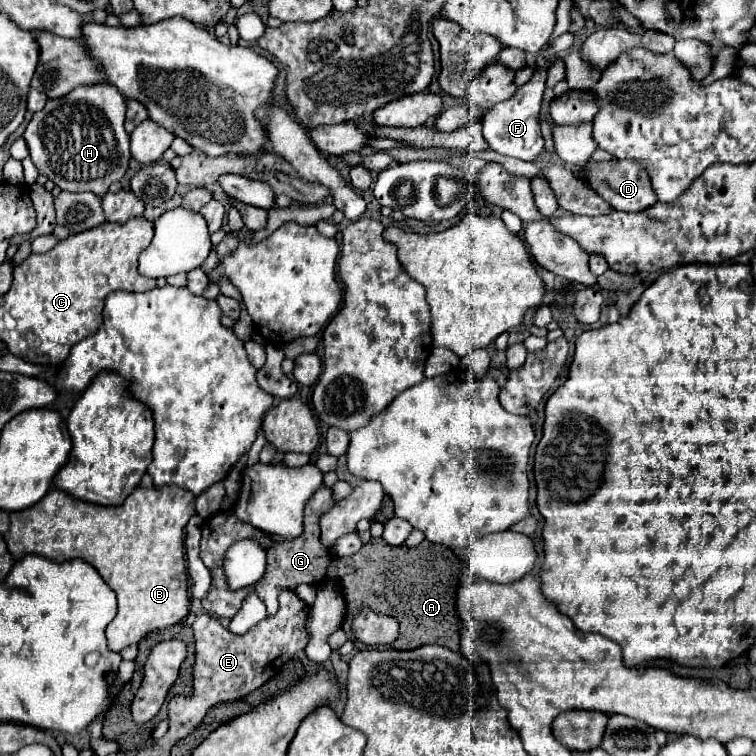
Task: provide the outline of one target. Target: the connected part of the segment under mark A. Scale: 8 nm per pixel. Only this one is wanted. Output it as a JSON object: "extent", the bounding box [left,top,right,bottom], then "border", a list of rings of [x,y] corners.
{"extent":[323,538,463,650],"border":[[[371,538],[357,554],[347,558],[337,558],[337,560],[333,558],[331,564],[327,566],[323,580],[339,582],[341,594],[347,604],[347,612],[349,608],[359,608],[361,604],[365,604],[369,608],[375,608],[375,612],[379,614],[397,618],[399,638],[391,644],[393,648],[413,650],[425,644],[439,644],[439,646],[447,646],[449,650],[459,650],[461,624],[455,622],[457,620],[455,606],[457,606],[457,588],[461,580],[461,568],[463,564],[459,562],[459,556],[453,550],[443,548],[439,544],[423,540],[419,546],[407,548],[407,546],[387,546],[381,538]]]}

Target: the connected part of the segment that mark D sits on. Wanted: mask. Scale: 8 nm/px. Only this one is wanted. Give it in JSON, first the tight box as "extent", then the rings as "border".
{"extent":[585,158,657,212],"border":[[[611,158],[603,162],[589,160],[587,170],[585,170],[585,182],[615,210],[637,212],[657,202],[647,170],[641,164],[635,164],[635,160],[619,160],[619,158]]]}

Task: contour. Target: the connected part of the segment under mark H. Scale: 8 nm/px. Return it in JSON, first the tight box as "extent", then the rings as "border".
{"extent":[23,84,131,196],"border":[[[93,84],[93,86],[79,86],[63,98],[47,100],[45,108],[35,112],[31,122],[25,128],[23,138],[29,146],[29,156],[39,170],[39,174],[47,176],[55,182],[61,190],[67,192],[93,192],[103,196],[113,182],[119,182],[129,166],[131,152],[129,152],[129,134],[123,128],[125,122],[125,98],[117,92],[113,84]]]}

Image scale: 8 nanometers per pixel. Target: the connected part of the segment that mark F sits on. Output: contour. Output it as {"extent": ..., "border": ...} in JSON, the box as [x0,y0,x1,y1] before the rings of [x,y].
{"extent":[483,70,547,162],"border":[[[535,70],[533,78],[523,84],[517,94],[511,100],[499,102],[485,118],[483,118],[483,138],[489,146],[491,152],[503,154],[503,156],[513,156],[525,162],[533,162],[541,158],[545,152],[545,140],[541,136],[539,128],[539,110],[541,110],[541,100],[545,92],[545,78],[547,70]]]}

